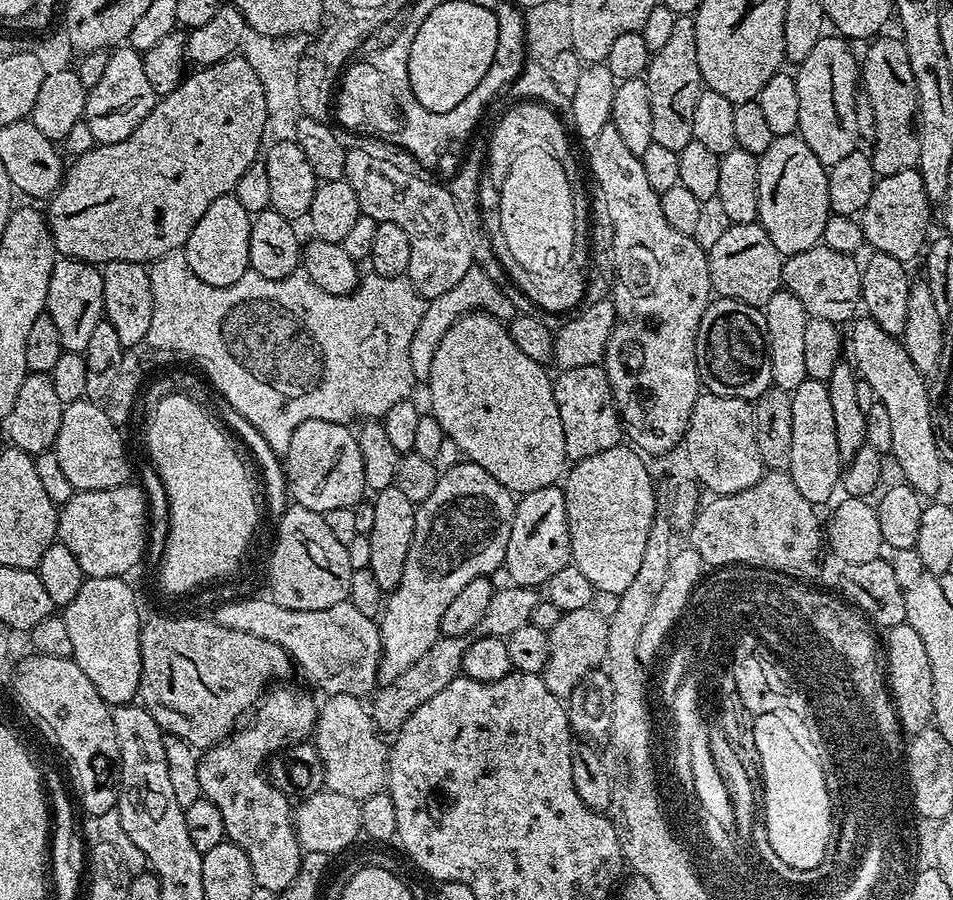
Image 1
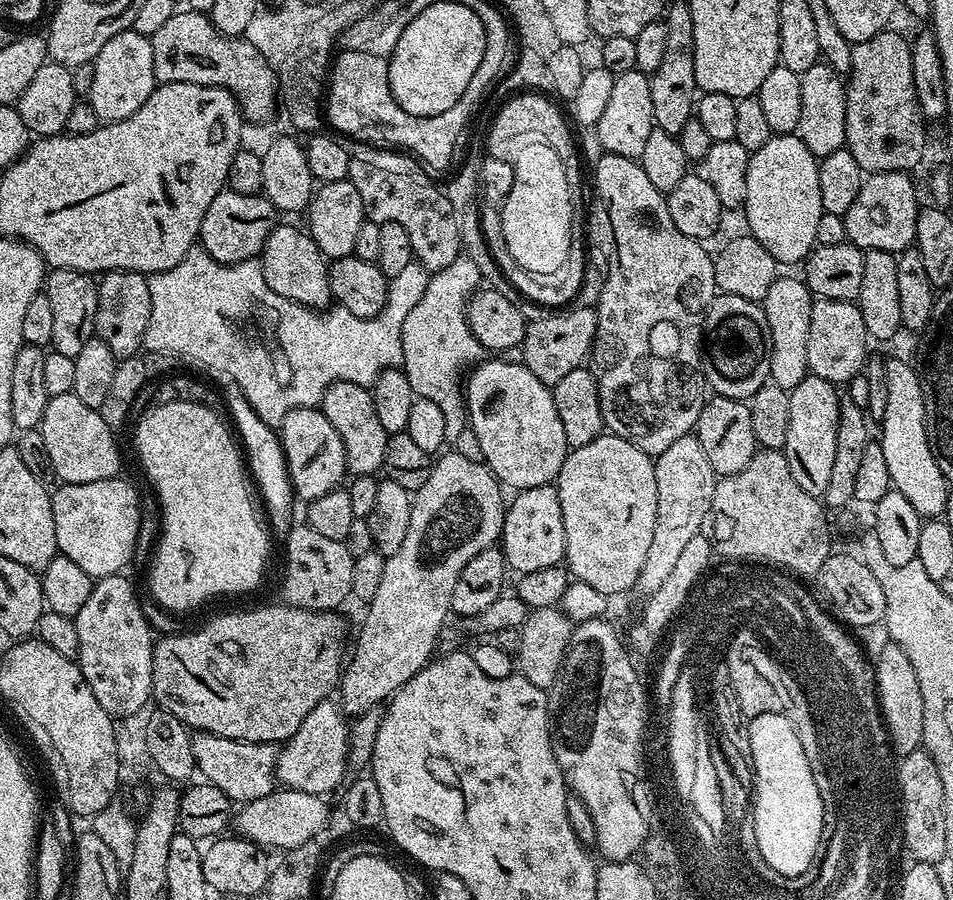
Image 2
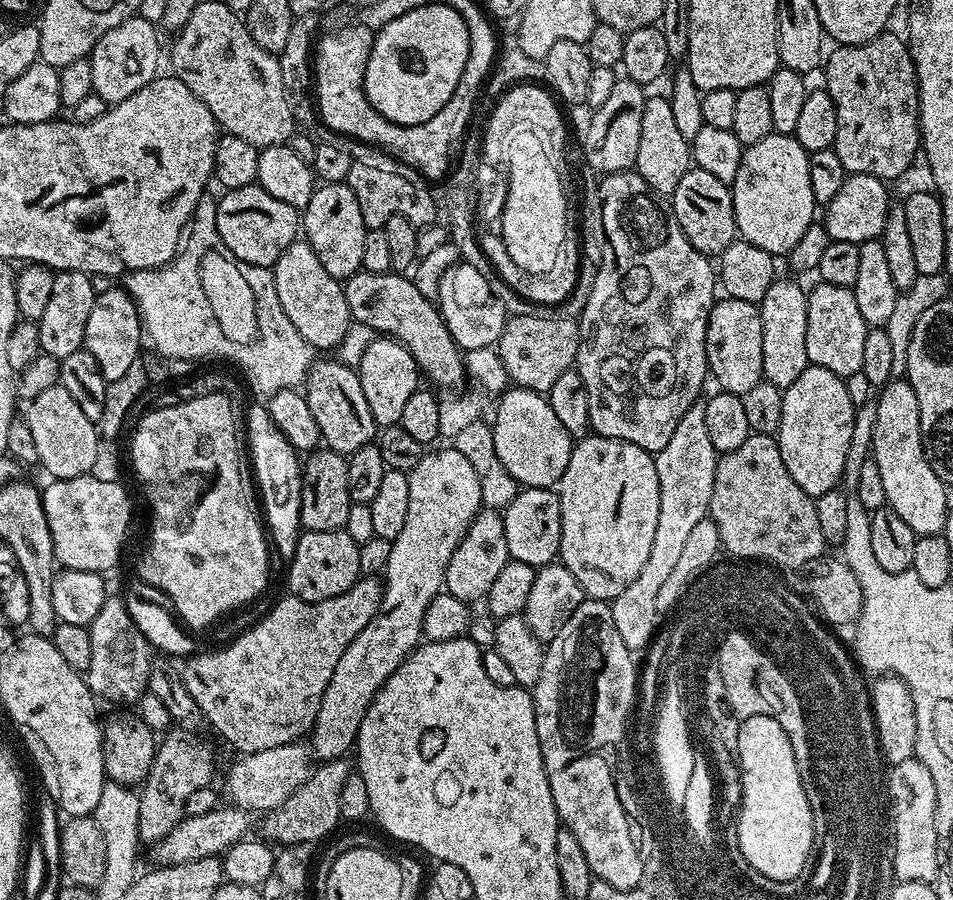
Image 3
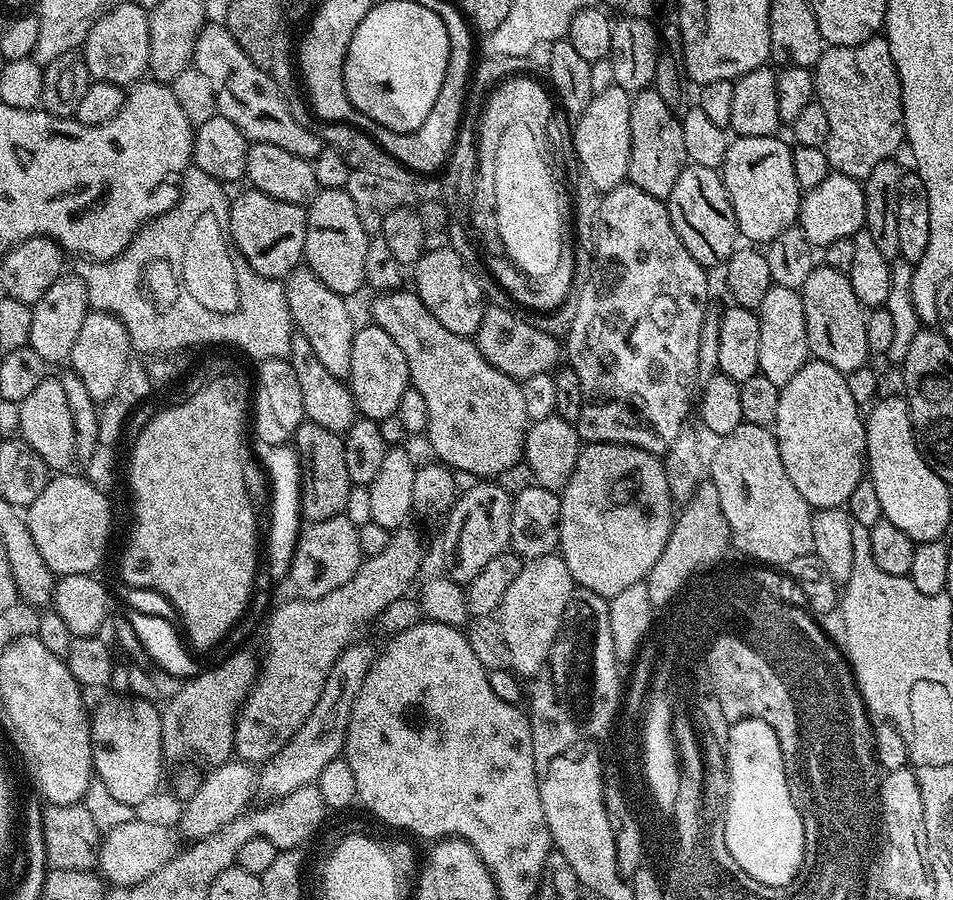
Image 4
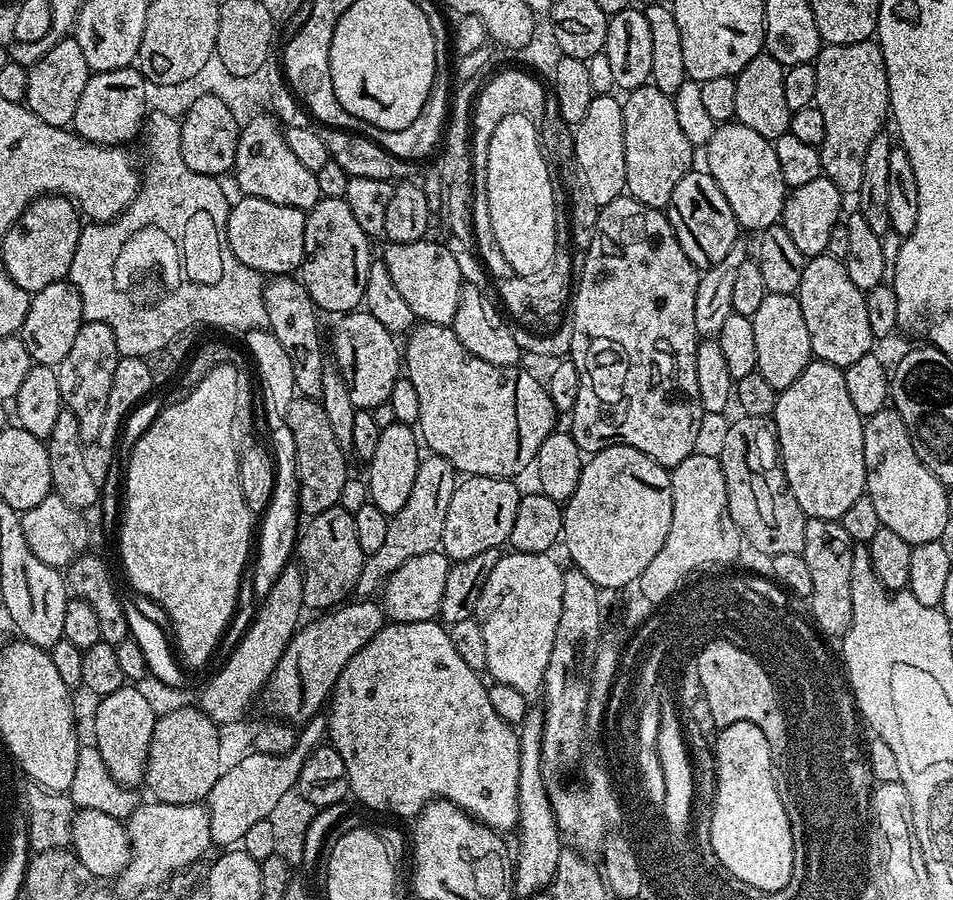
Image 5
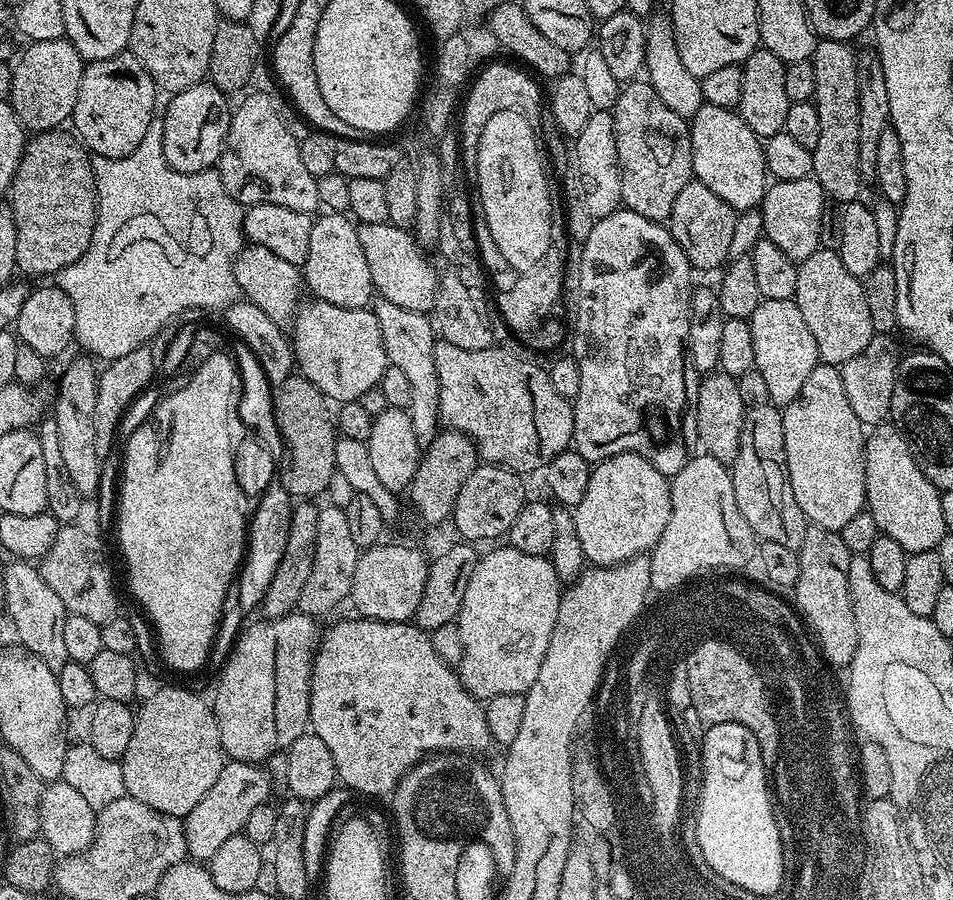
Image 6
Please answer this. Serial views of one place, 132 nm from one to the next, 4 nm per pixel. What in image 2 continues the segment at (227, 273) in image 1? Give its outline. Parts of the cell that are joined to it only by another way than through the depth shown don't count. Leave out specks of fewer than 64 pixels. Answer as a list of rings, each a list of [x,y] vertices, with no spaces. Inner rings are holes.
[[[225,190],[210,202],[206,218],[202,218],[199,243],[219,264],[241,264],[243,260],[255,261],[264,251],[264,243],[276,229],[278,213],[268,197],[263,194],[251,196]]]

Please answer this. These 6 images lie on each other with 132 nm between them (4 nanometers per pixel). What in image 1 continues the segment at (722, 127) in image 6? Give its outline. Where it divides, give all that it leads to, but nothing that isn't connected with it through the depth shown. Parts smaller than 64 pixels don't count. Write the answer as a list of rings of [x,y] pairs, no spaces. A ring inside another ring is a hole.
[[[796,134],[773,138],[770,150],[758,159],[758,222],[766,234],[770,234],[770,242],[778,246],[780,255],[785,258],[821,243],[830,215],[826,165],[814,158],[814,150],[810,150],[810,146],[806,146],[806,142]]]

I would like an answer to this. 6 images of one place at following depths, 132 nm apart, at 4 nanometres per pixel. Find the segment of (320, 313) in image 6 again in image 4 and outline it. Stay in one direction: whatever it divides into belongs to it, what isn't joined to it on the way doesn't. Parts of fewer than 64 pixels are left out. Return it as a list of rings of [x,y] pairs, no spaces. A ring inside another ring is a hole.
[[[375,326],[357,327],[354,338],[354,354],[350,354],[350,381],[352,397],[356,400],[356,411],[363,419],[382,421],[395,416],[398,401],[410,386],[406,358],[394,338],[386,330]]]

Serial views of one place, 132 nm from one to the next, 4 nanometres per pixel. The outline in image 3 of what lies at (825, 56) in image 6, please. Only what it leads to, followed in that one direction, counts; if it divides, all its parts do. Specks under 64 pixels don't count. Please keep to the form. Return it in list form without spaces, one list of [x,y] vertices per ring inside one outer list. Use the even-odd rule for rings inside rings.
[[[892,30],[879,32],[876,37],[865,44],[845,44],[836,46],[827,53],[823,65],[823,87],[834,102],[834,110],[838,110],[838,134],[832,147],[842,161],[845,173],[870,174],[885,182],[893,182],[912,163],[921,151],[920,143],[920,99],[918,98],[918,78],[916,67],[912,61],[903,35],[895,36]]]

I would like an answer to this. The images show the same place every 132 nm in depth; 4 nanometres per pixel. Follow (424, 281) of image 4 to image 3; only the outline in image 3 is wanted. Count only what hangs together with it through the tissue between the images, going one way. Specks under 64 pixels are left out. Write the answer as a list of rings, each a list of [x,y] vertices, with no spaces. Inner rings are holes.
[[[459,262],[442,274],[434,303],[439,308],[440,317],[444,319],[446,330],[450,338],[454,338],[457,348],[470,353],[499,345],[509,314],[490,290],[490,282],[482,278],[482,274],[478,274],[472,264]]]

